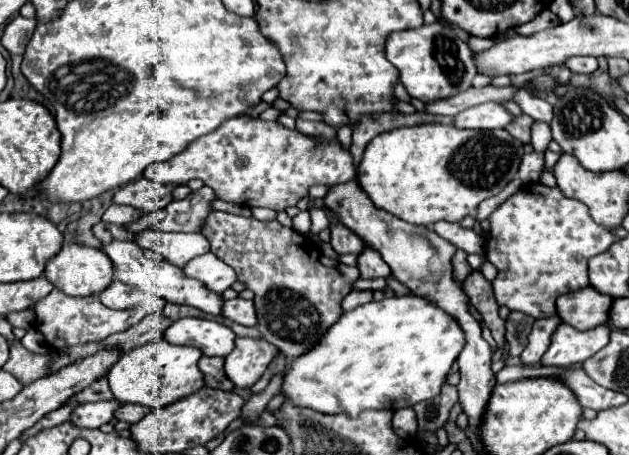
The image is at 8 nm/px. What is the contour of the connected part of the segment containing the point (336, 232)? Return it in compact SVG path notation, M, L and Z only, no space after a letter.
M340 223L330 225L330 245L338 255L360 255L364 251L364 243L350 229L344 229L344 225Z

